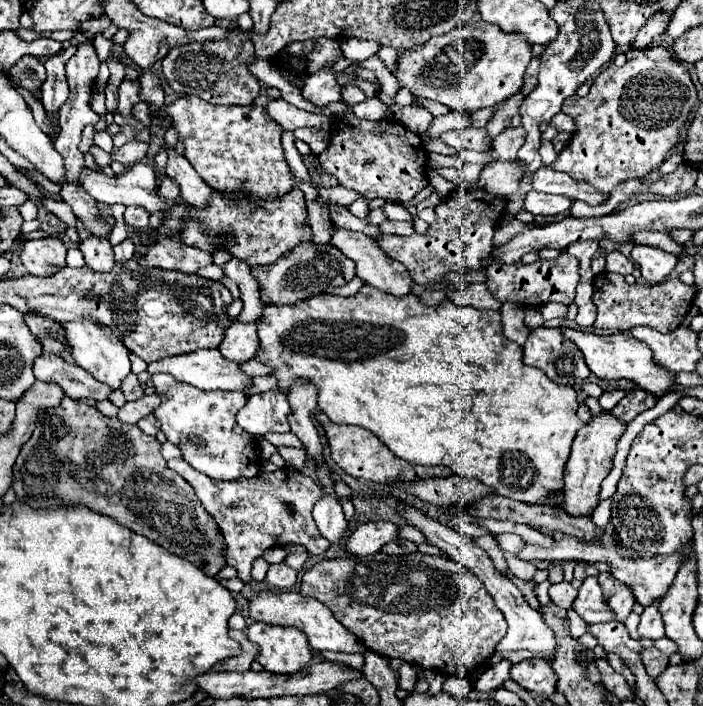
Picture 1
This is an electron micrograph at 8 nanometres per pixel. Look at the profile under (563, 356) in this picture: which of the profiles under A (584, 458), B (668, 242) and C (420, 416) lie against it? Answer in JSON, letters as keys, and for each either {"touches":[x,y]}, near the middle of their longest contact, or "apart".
{"A":"apart","B":"apart","C":{"touches":[543,371]}}

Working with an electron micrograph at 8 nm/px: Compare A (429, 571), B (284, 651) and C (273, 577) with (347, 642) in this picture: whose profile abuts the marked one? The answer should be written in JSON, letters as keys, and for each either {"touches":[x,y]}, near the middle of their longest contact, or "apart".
{"A":{"touches":[335,617]},"B":{"touches":[287,626]},"C":{"touches":[279,590]}}

